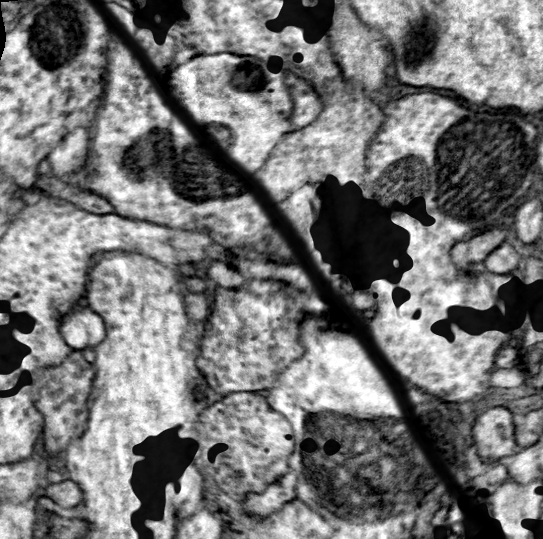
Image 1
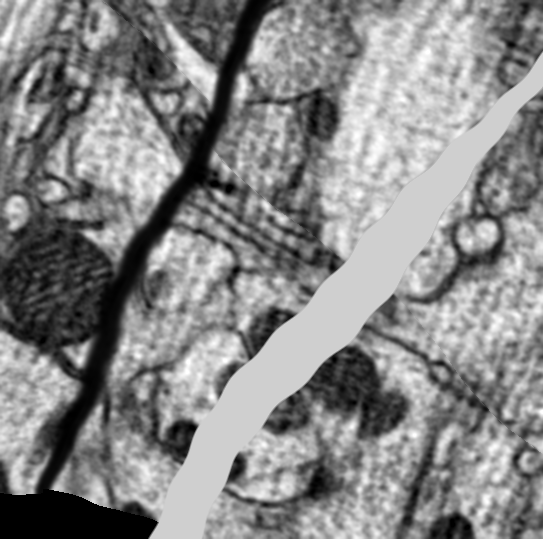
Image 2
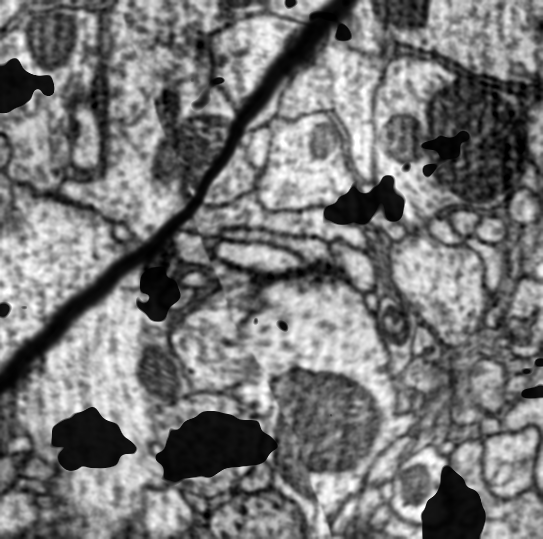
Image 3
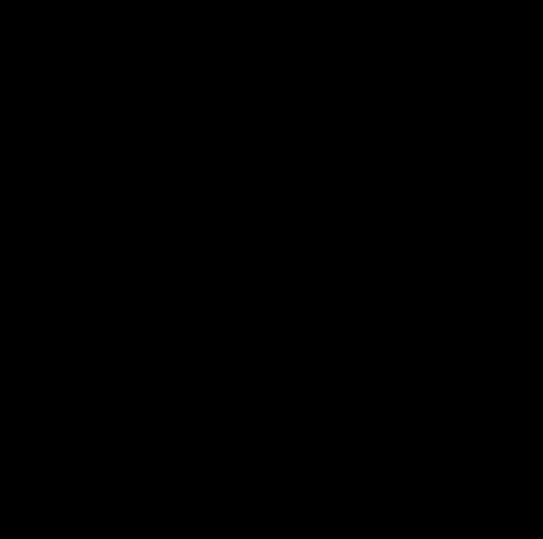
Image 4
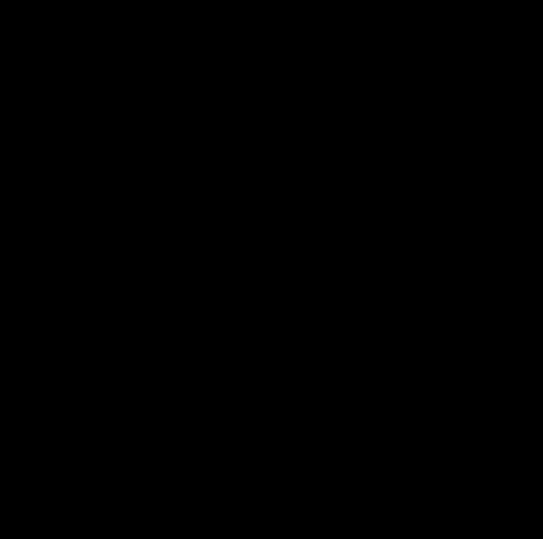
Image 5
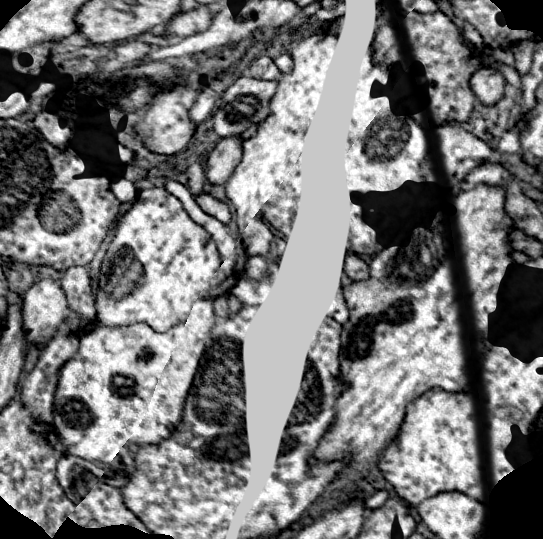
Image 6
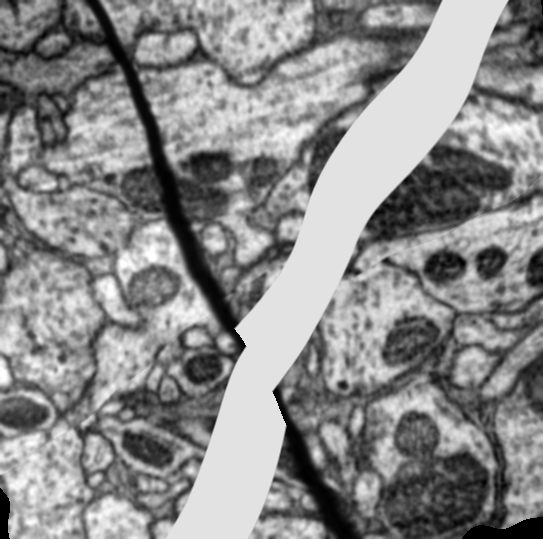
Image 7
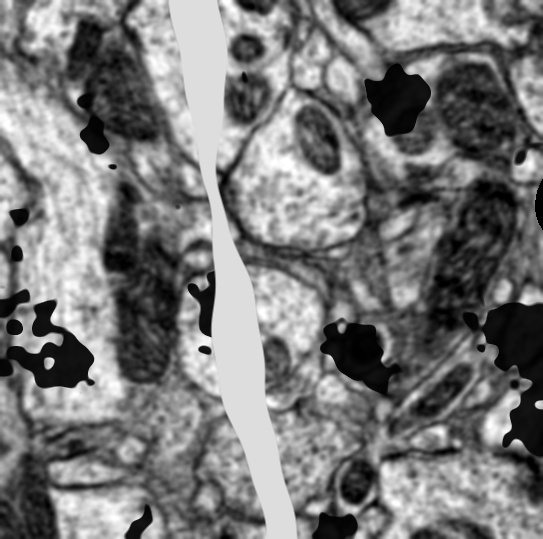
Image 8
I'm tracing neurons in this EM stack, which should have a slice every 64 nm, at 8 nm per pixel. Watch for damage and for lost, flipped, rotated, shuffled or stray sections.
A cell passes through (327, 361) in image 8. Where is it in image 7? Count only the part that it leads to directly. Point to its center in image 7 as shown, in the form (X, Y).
(194, 339)

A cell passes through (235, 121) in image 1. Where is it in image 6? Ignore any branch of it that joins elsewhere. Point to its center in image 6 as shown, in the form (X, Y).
(115, 394)

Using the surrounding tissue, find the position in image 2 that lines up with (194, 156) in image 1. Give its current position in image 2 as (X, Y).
(348, 393)

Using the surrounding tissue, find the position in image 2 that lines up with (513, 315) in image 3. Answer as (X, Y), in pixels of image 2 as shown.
(54, 95)

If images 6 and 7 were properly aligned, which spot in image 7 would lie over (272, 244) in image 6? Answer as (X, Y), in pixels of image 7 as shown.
(219, 262)

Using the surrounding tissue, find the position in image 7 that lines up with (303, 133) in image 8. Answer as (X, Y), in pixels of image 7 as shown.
(416, 328)

